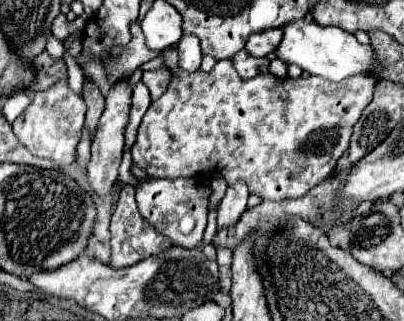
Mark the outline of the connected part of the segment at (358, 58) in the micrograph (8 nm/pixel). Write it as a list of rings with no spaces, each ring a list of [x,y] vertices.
[[[308,18],[294,20],[284,26],[284,38],[282,38],[280,46],[276,48],[276,54],[282,62],[296,64],[304,72],[332,80],[332,82],[340,82],[348,76],[356,76],[356,74],[368,74],[368,76],[372,74],[372,76],[376,76],[376,82],[382,80],[382,76],[378,76],[380,62],[370,44],[360,44],[350,32],[334,28],[334,26],[326,28],[316,22],[310,22]]]

